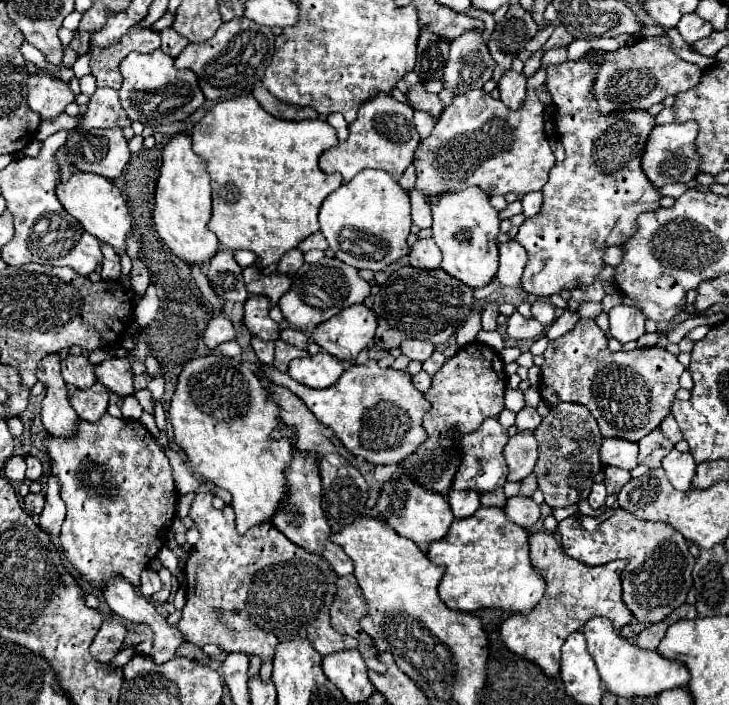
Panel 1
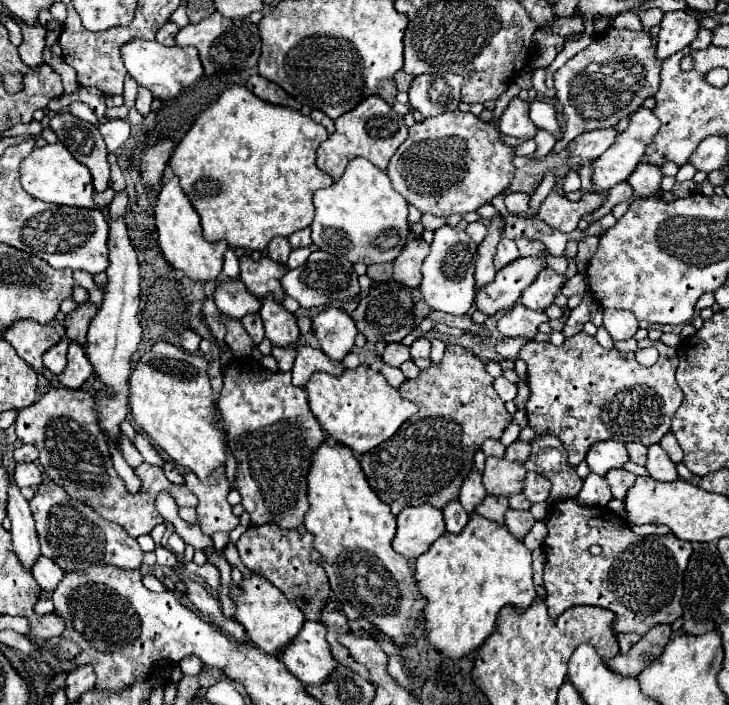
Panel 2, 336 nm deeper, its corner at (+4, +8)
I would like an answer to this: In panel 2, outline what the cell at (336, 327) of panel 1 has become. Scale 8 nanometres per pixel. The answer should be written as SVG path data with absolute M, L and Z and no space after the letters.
M340 308L322 310L312 322L312 332L320 340L320 348L334 362L340 362L354 348L358 334L354 320Z

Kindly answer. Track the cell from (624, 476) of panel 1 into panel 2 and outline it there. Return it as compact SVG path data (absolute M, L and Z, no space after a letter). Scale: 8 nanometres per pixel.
M610 470L606 474L606 480L610 482L610 488L612 488L612 494L616 500L624 500L626 492L634 486L636 482L636 474L628 472L628 470Z

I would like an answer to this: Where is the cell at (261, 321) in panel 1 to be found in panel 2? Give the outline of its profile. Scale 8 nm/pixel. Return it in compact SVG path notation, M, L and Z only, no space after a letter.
M266 296L262 300L262 310L260 316L264 320L266 328L266 338L280 348L288 348L298 342L300 330L296 324L294 314L290 314L282 304L274 302L272 296Z

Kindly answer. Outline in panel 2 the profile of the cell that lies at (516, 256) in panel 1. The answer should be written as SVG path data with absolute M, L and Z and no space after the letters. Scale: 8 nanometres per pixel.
M502 238L500 244L498 244L498 250L496 250L496 256L494 256L496 270L504 268L506 264L510 264L510 262L514 262L518 258L520 258L520 254L518 254L516 244L512 240L508 240L508 238Z

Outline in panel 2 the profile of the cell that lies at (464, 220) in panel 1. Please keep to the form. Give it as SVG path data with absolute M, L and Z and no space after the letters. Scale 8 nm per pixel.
M442 226L434 232L434 242L430 244L430 254L422 264L420 292L422 300L432 308L452 316L462 316L474 304L474 266L476 266L476 246L466 232L456 232L450 226Z

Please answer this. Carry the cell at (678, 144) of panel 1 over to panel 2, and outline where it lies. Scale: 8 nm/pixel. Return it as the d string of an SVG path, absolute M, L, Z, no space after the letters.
M638 108L634 114L630 114L628 128L624 132L620 132L616 136L614 144L592 164L592 184L596 186L596 190L610 190L618 182L624 182L634 172L634 168L644 160L646 146L650 144L654 132L658 132L658 118L654 116L652 110Z

